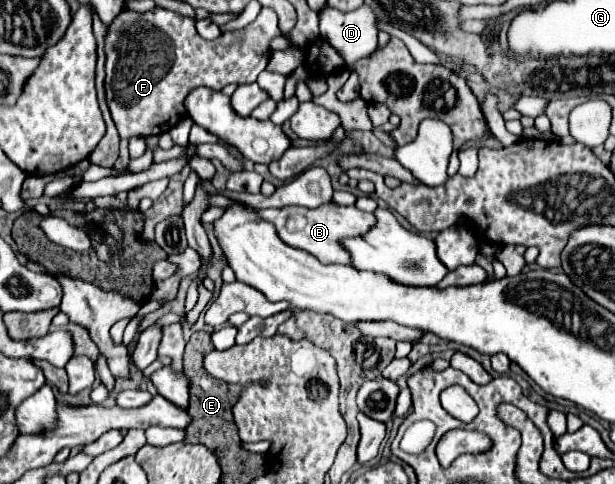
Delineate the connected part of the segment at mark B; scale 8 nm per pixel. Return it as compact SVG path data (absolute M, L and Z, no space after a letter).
M328 203L318 209L290 205L282 209L258 209L256 213L258 217L262 217L264 221L270 221L276 227L278 237L284 243L312 253L322 263L340 263L340 265L352 265L348 257L348 249L344 249L342 241L348 237L360 237L368 229L372 229L372 225L376 225L374 213L364 213L356 207L340 207L336 203Z

